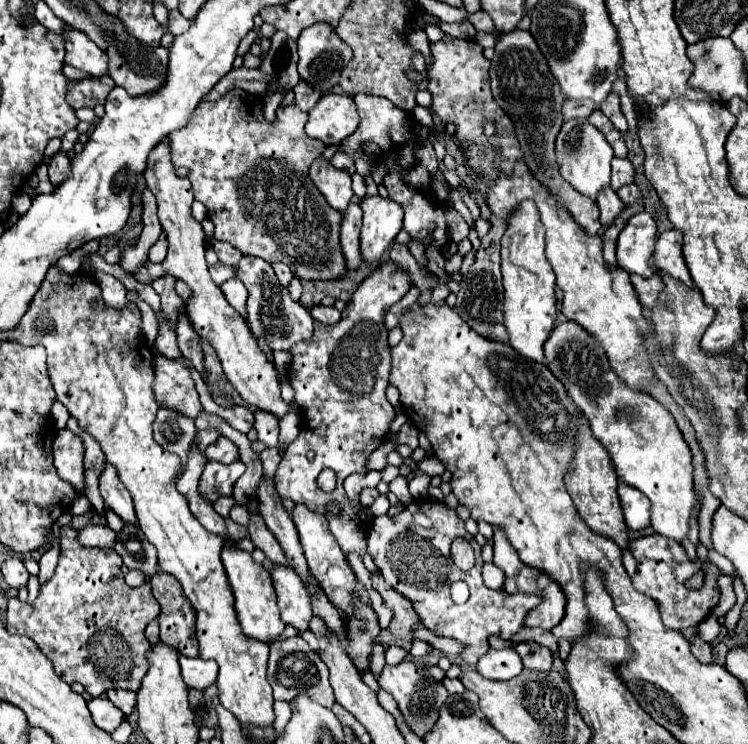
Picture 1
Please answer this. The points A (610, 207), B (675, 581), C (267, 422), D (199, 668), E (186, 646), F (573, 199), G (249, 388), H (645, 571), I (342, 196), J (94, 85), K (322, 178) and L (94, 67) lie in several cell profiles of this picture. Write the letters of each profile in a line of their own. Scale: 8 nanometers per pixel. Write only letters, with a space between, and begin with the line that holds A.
A
B H
C
D
E
F
G
I K
J
L

